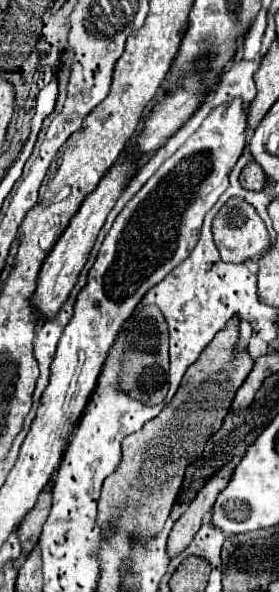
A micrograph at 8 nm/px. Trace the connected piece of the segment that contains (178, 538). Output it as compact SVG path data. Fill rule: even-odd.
M220 469L210 481L208 485L204 485L204 489L198 493L198 497L190 503L190 507L184 511L184 515L174 523L170 535L168 535L168 547L166 547L166 553L168 557L176 557L180 555L188 545L190 541L194 539L196 531L200 529L202 525L202 517L204 513L208 513L212 509L212 503L216 501L220 489L224 489L228 485L228 479L230 479L230 473L232 471L224 471Z

